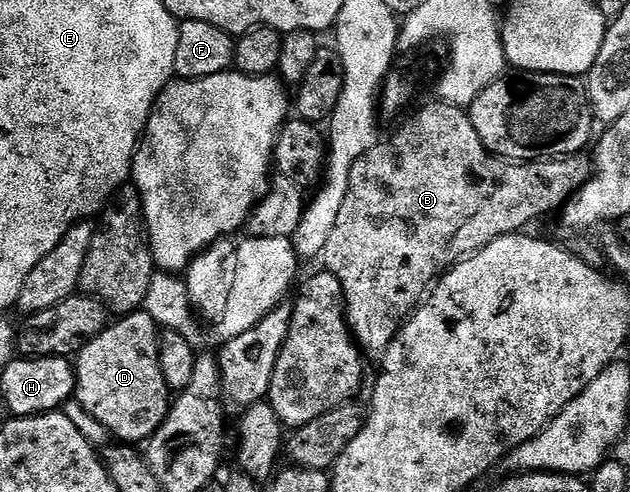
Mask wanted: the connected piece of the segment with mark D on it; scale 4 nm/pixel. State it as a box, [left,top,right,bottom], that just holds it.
[75,310,171,446]

